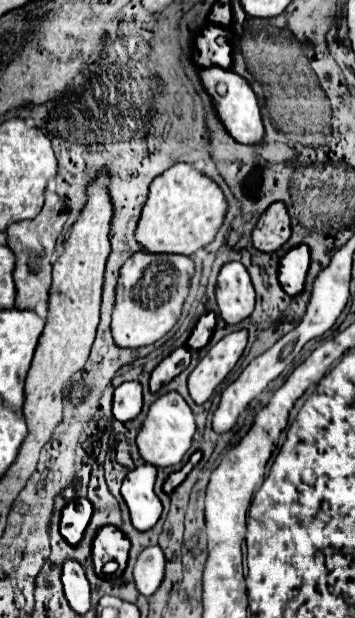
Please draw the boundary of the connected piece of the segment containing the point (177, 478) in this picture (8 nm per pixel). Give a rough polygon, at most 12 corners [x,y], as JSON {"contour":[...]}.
{"contour":[[201,451],[165,480],[163,490],[172,493],[202,458]]}

